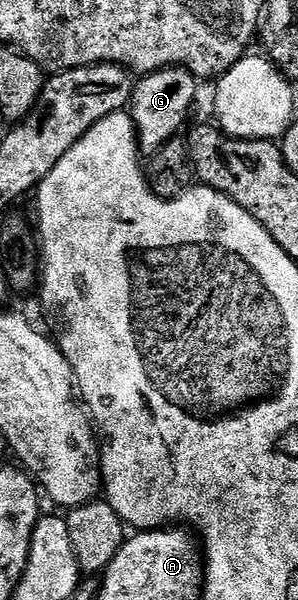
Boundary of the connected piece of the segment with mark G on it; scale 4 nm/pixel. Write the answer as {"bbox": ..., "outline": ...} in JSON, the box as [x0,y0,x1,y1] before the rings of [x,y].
{"bbox":[128,66,199,156],"outline":[[[165,66],[151,74],[141,75],[134,83],[130,97],[128,113],[134,122],[134,131],[138,134],[138,148],[143,155],[149,156],[168,140],[179,137],[182,125],[194,106],[194,97],[198,94],[199,79],[186,66]]]}

